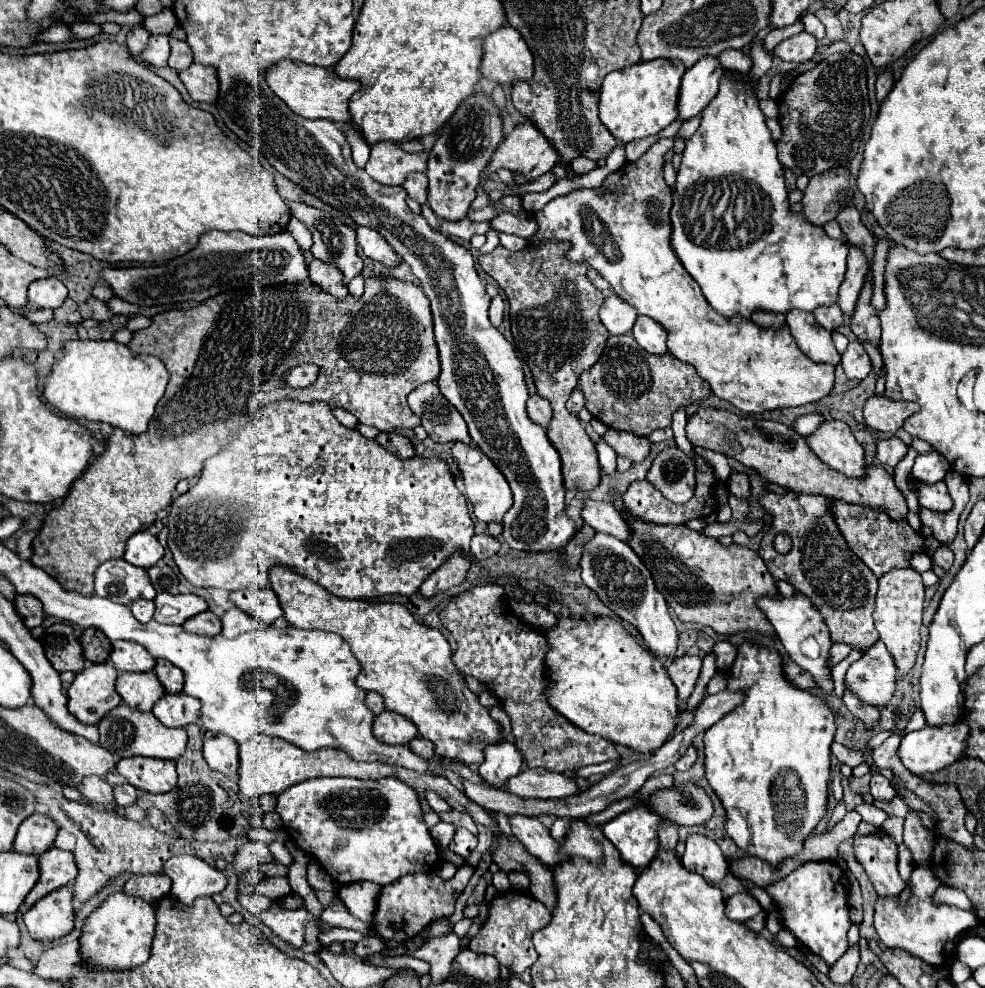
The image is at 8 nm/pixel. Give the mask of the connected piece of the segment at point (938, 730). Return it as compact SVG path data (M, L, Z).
M966 720L954 726L926 726L922 730L908 732L902 736L898 756L912 774L938 772L942 766L964 756L966 732Z

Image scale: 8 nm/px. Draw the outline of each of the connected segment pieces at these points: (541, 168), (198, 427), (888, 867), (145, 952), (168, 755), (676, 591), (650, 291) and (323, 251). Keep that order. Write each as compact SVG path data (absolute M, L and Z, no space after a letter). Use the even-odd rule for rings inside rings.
M524 122L504 138L484 174L494 176L500 168L508 168L518 176L536 180L552 170L556 162L558 152L550 148L550 142L542 136L542 132L538 132L538 128L534 128L534 124Z
M368 278L366 280L366 290L360 298L352 298L352 296L346 296L344 300L334 300L330 294L326 294L320 286L312 284L312 282L306 282L306 284L298 284L298 286L270 286L270 288L262 288L262 290L230 290L230 292L222 292L218 296L212 296L210 300L204 300L202 304L190 308L190 310L166 310L166 312L160 312L152 318L152 326L146 328L146 330L138 330L134 332L134 338L130 340L128 348L134 352L134 354L152 354L152 356L158 356L168 372L170 372L170 382L168 382L168 388L166 388L166 394L162 396L162 400L158 402L156 406L156 412L150 420L150 426L144 434L128 434L124 430L114 430L108 438L108 448L106 452L96 458L92 462L92 466L74 482L74 488L70 490L70 494L64 498L64 504L58 506L58 508L52 508L46 518L44 518L44 524L42 528L38 530L34 542L32 542L32 558L30 562L38 568L42 568L44 572L48 572L50 576L54 576L54 580L58 580L62 584L64 590L72 590L72 592L80 592L82 596L90 596L94 594L94 572L96 568L106 562L106 560L116 560L116 558L122 558L124 556L124 550L122 546L126 544L126 540L140 532L140 530L148 530L158 512L164 510L170 502L172 502L172 492L176 488L176 484L182 480L182 478L194 478L198 476L198 472L202 470L202 464L206 458L214 456L216 452L222 450L222 446L226 446L226 440L228 440L228 434L230 432L236 432L238 428L244 428L250 420L254 420L254 416L258 416L258 408L262 404L270 404L274 400L282 400L282 396L292 396L294 400L298 402L314 402L314 400L322 400L322 402L328 402L332 408L346 408L350 410L356 420L360 424L368 424L368 426L374 426L378 428L380 432L392 432L396 428L416 428L420 424L418 416L410 410L408 402L406 402L406 396L418 386L418 384L424 384L424 382L438 382L438 372L440 372L440 366L438 366L438 348L436 348L436 340L434 340L434 324L432 324L432 312L430 312L430 302L426 300L424 292L420 286L414 286L414 284L406 284L406 282L400 282L400 280L394 280L394 278ZM302 362L314 362L320 366L320 376L318 380L308 386L308 388L286 388L282 386L282 372L286 372L288 368L292 366L298 366Z
M884 830L868 836L854 836L852 854L864 866L870 882L880 896L896 896L906 888L896 868L896 844Z
M124 892L108 896L84 922L80 932L80 960L90 970L128 970L142 966L150 958L152 938L156 930L156 908Z
M120 702L114 710L110 710L100 722L100 744L118 754L120 758L132 758L132 756L150 756L150 758L162 758L162 760L176 760L186 750L186 732L182 728L168 728L160 724L160 720L152 712L140 712L140 710L128 710L124 702Z
M612 490L608 494L626 524L630 526L628 546L642 558L650 570L656 590L664 594L668 606L682 622L710 626L718 634L736 634L742 630L758 630L772 636L764 612L754 604L762 596L778 596L776 580L766 572L764 560L758 552L738 544L722 546L718 540L690 530L686 524L652 524L630 512L622 504L622 494Z
M674 138L660 140L654 144L638 162L626 162L618 172L610 174L602 188L598 190L574 190L560 200L550 200L540 212L536 212L536 220L540 230L528 240L530 244L538 244L542 238L556 238L572 242L568 258L574 262L586 262L590 268L598 270L614 288L614 292L626 300L628 304L636 306L638 314L650 316L660 322L668 332L668 350L682 362L688 362L696 368L702 380L706 380L712 392L718 398L728 400L738 410L746 414L760 414L766 410L776 408L790 408L802 406L808 402L818 402L826 394L830 394L834 386L834 366L812 362L796 344L790 334L788 324L782 328L760 328L750 318L732 316L724 318L702 296L694 278L682 268L680 260L674 256L670 248L670 204L672 204L672 190L664 184L662 166L664 166L664 152L672 150Z
M288 202L288 206L290 206L292 216L302 220L312 232L312 238L314 238L312 254L314 254L314 258L338 268L342 274L342 284L348 284L354 276L362 274L362 260L356 252L356 232L350 226L346 226L342 220L338 220L338 218L334 218L322 210L316 210L308 204L302 204L302 202Z

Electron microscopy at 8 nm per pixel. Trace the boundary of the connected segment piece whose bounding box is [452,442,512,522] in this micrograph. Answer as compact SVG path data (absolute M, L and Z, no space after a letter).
M456 442L452 448L454 458L458 460L458 466L462 470L464 476L464 484L466 484L466 498L470 500L470 504L474 506L474 514L478 520L482 522L502 522L504 514L510 510L512 506L512 490L504 478L504 474L498 470L498 466L474 444L464 444L464 442Z

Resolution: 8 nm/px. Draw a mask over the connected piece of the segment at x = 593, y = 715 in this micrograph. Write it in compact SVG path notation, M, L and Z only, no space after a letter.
M560 616L558 624L544 634L548 642L544 666L550 686L546 688L546 696L558 714L568 718L584 732L604 736L614 744L622 744L638 752L654 752L670 738L680 712L676 688L662 662L656 660L650 650L642 648L636 638L624 630L622 624L608 616L596 616L594 622Z

